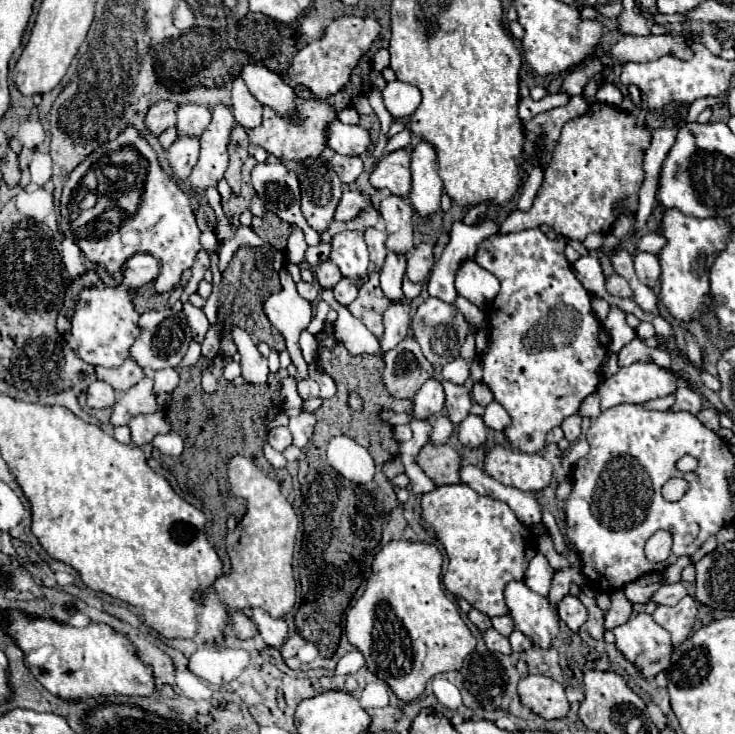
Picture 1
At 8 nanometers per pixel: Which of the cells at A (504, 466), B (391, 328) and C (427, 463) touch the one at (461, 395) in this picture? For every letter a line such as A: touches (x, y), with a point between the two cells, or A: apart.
A: apart
B: apart
C: apart

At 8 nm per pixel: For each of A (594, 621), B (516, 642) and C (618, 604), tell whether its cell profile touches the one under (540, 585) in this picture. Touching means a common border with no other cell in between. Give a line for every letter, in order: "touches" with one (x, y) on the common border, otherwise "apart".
A: apart
B: apart
C: apart

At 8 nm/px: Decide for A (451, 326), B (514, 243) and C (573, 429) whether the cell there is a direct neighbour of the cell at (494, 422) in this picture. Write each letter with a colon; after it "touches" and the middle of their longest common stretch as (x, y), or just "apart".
A: apart
B: touches (506, 412)
C: apart

